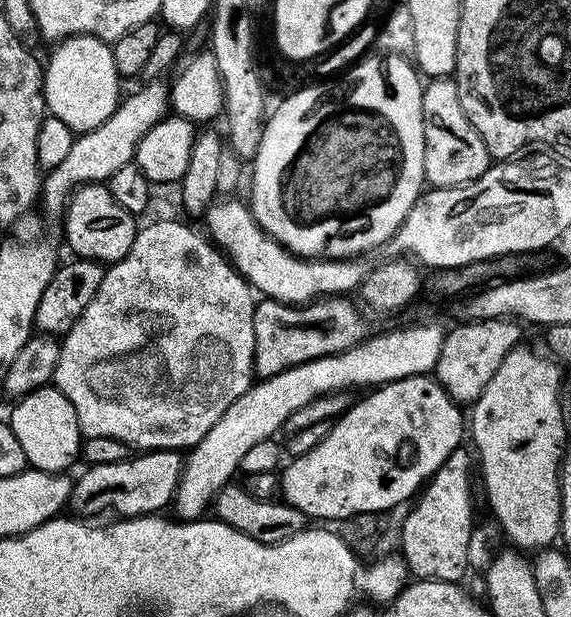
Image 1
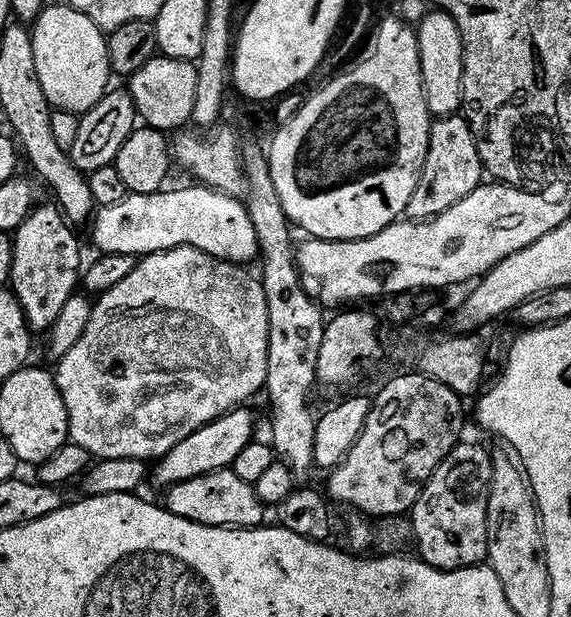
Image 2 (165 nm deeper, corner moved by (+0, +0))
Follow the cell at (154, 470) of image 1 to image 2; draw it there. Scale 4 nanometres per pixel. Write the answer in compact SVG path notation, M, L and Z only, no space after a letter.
M241 406L224 413L223 416L214 418L198 430L191 432L182 442L175 444L165 456L159 457L156 464L151 465L150 480L161 486L177 484L186 478L194 478L198 474L206 474L210 470L227 468L238 458L242 446L246 446L254 439L252 432L252 416L247 412L247 407Z

